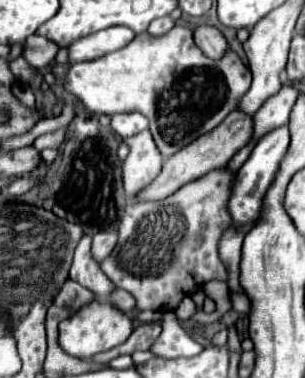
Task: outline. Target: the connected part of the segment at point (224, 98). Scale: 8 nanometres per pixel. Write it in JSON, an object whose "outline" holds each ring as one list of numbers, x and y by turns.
{"outline":[[177,24,163,36,137,34,121,50,97,60,71,64,61,82,65,92,91,114,141,112,147,116,149,132,159,152,163,158,169,158,201,134,219,126,237,108,237,98,249,90,251,76,233,50,227,50,219,62,203,56,193,42,193,32]]}

